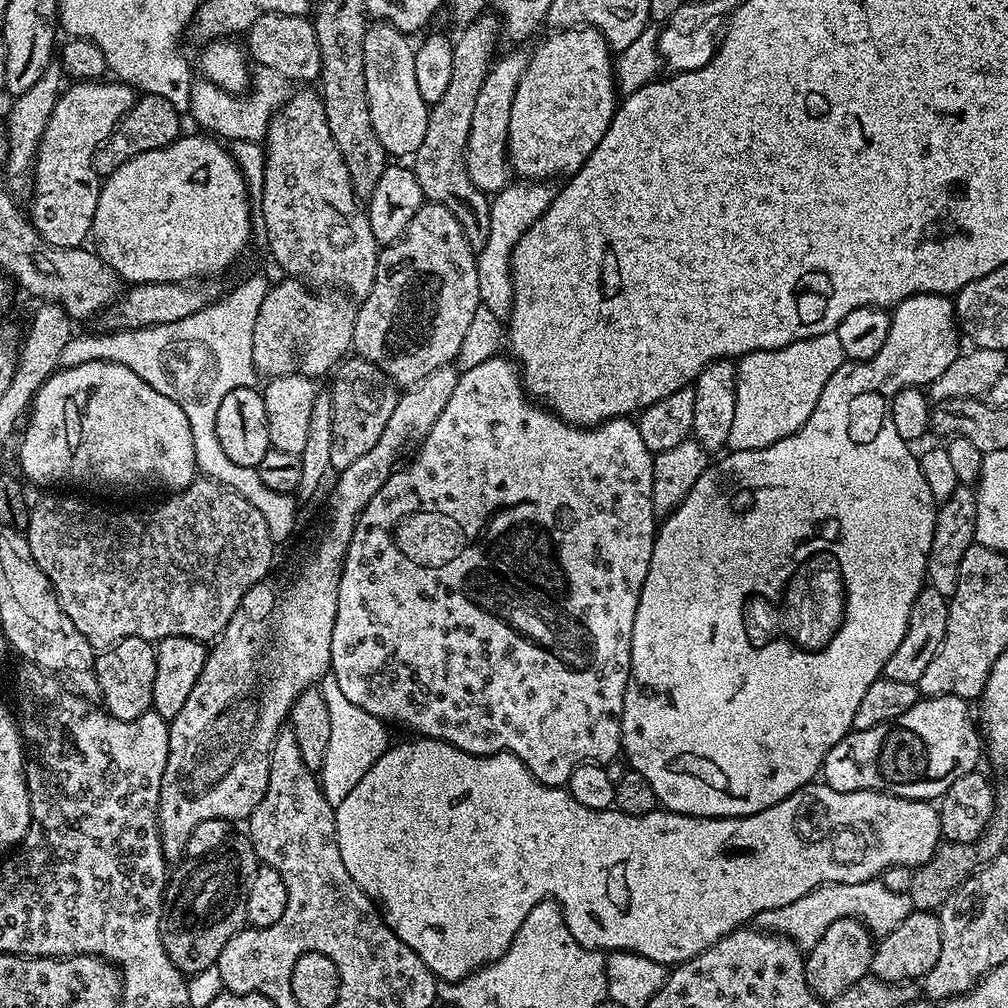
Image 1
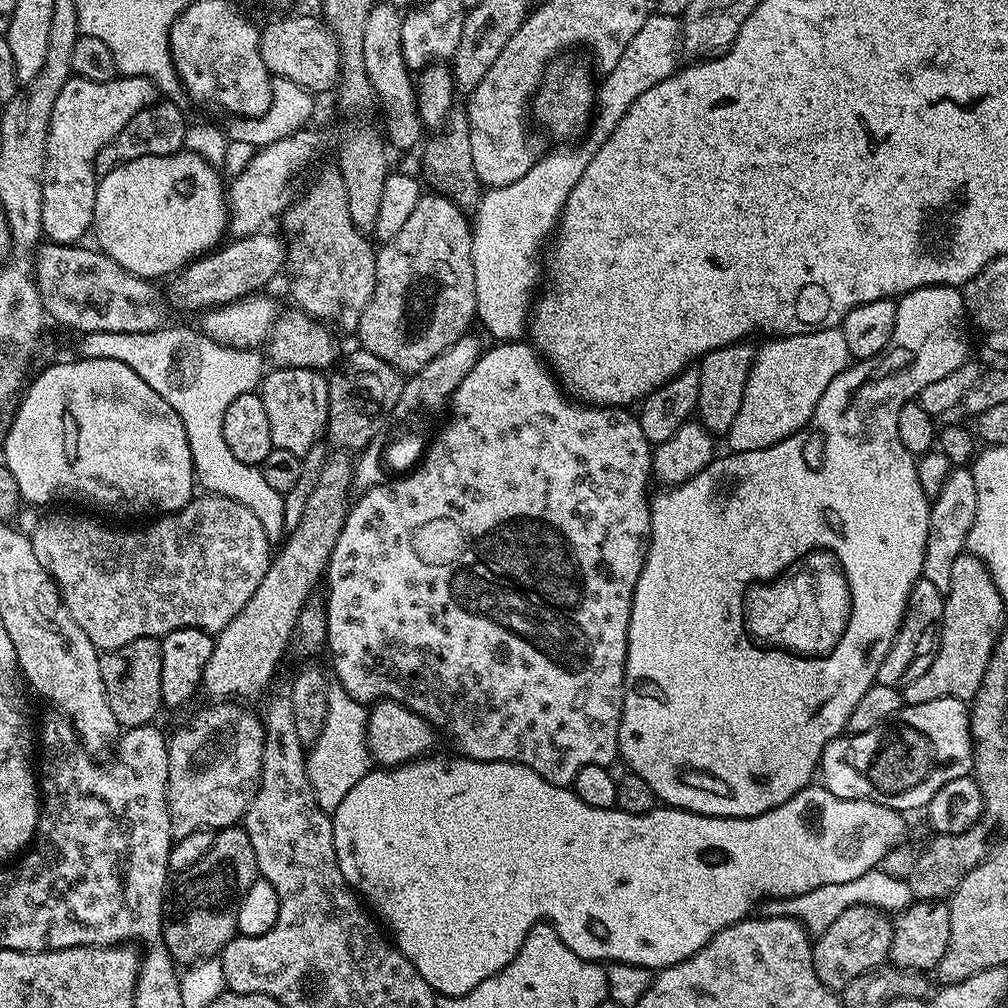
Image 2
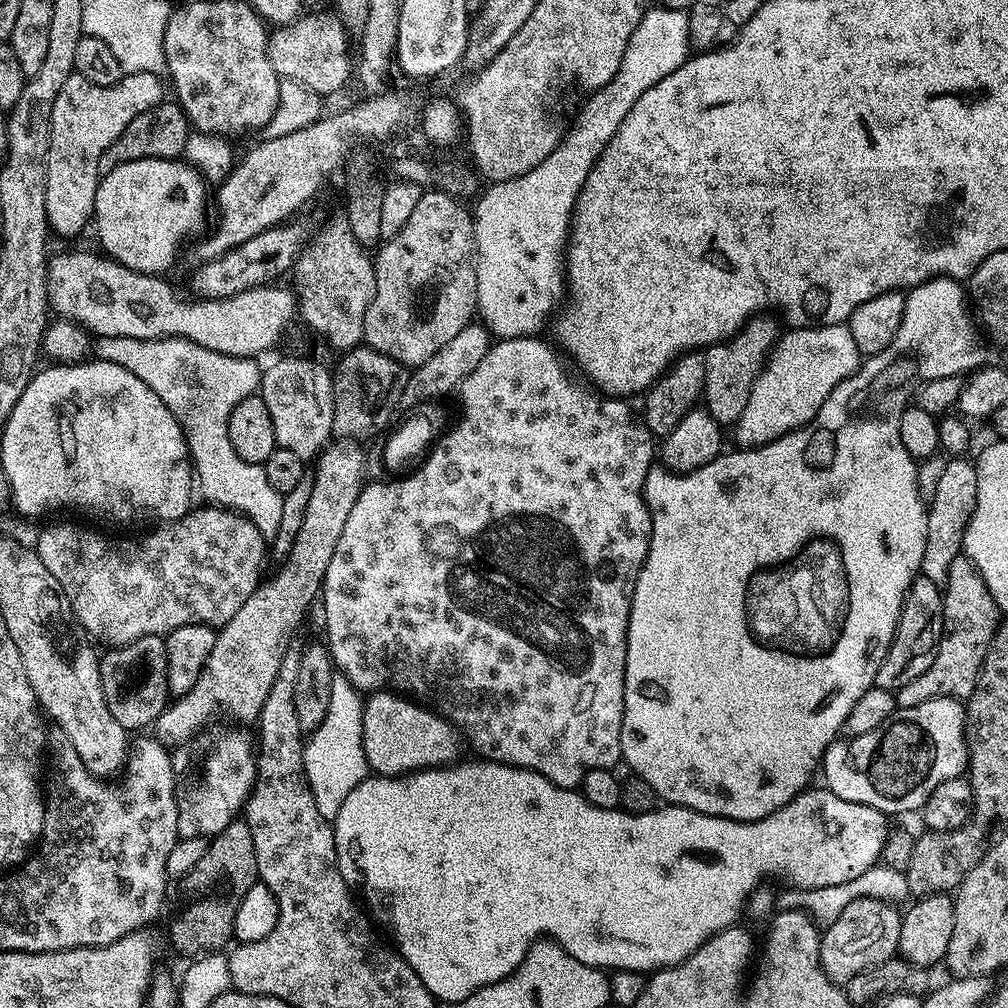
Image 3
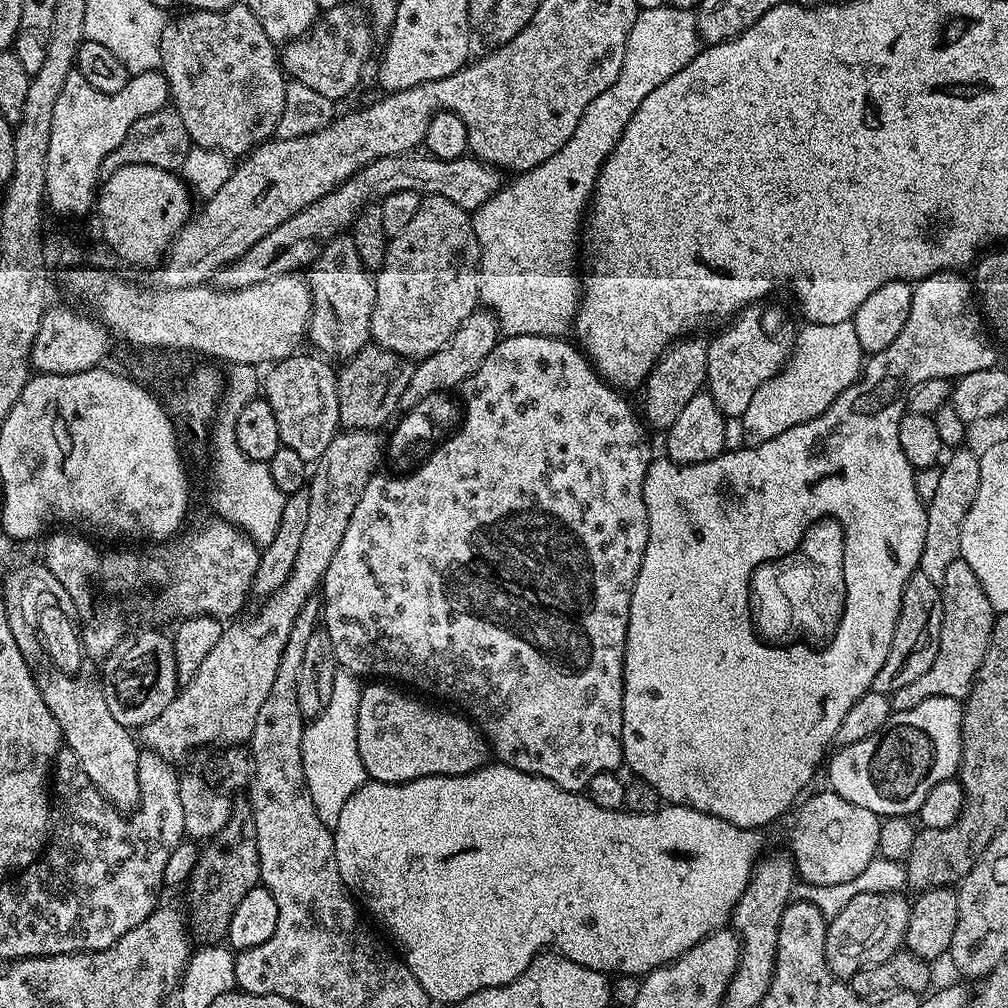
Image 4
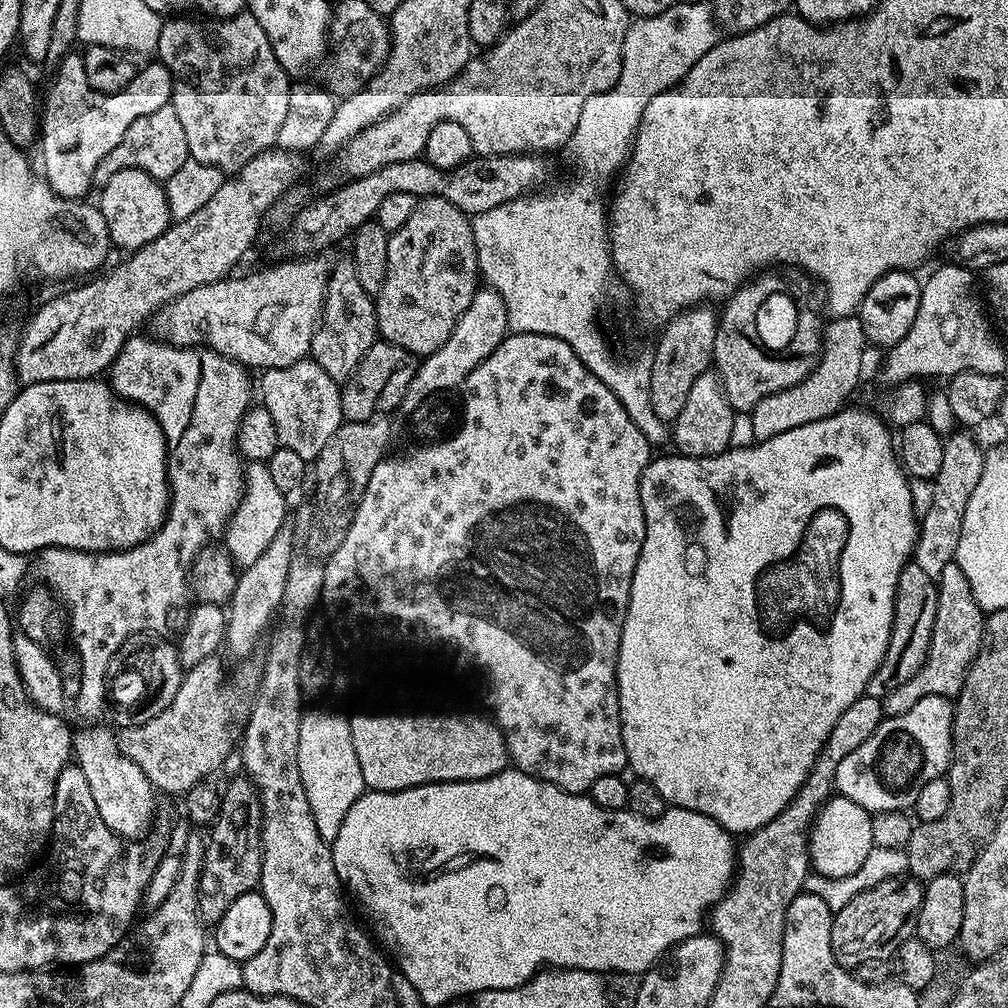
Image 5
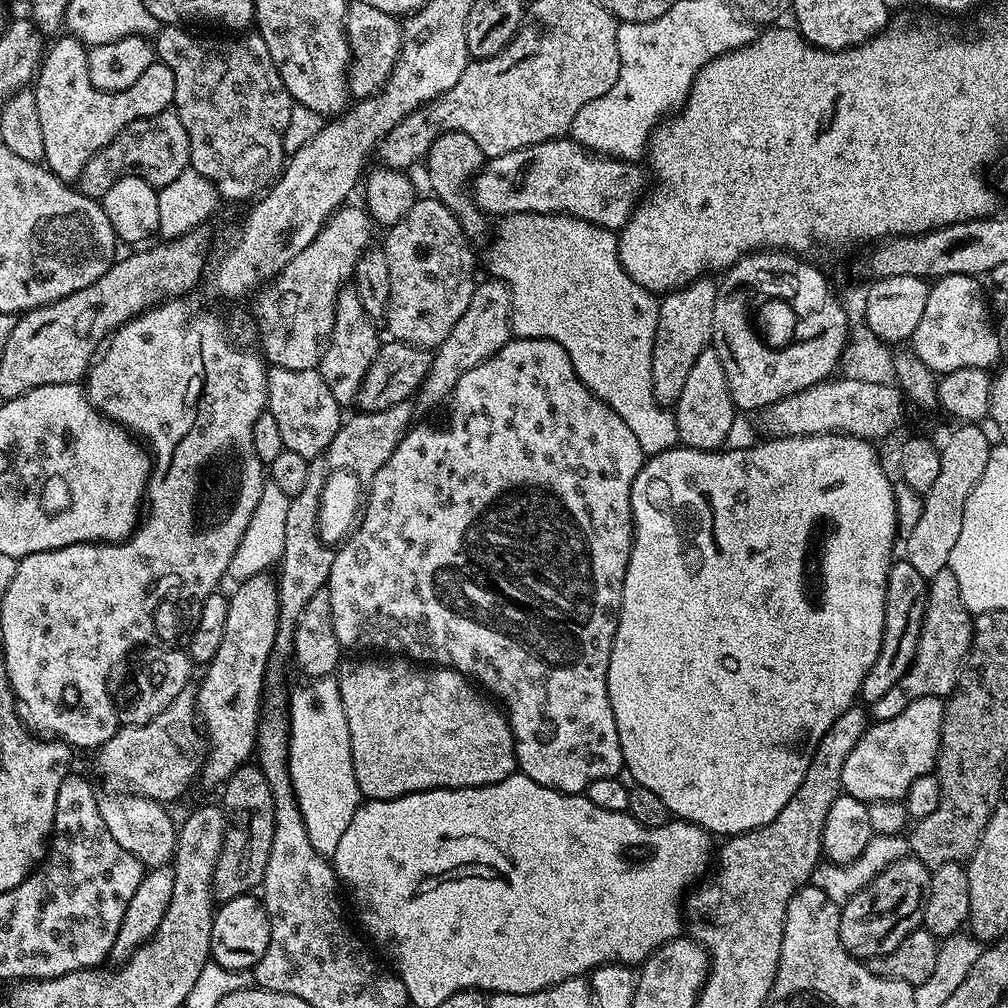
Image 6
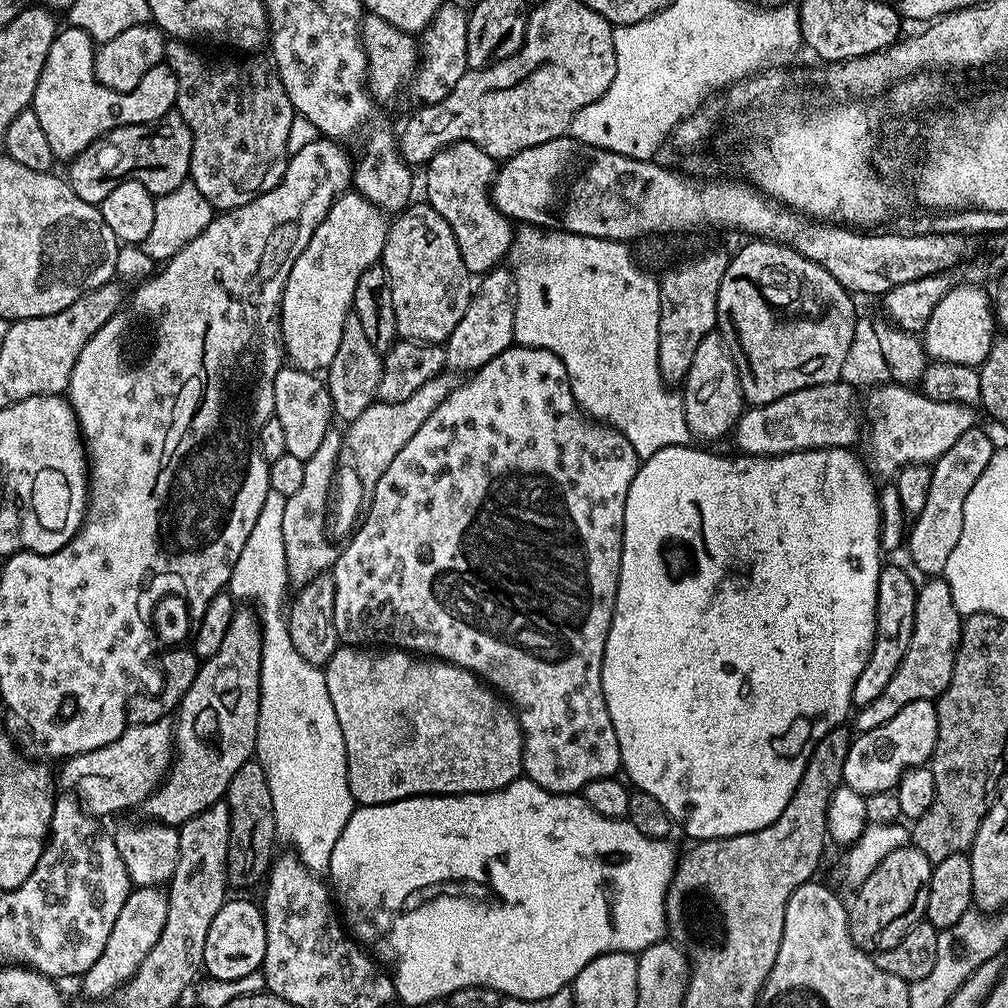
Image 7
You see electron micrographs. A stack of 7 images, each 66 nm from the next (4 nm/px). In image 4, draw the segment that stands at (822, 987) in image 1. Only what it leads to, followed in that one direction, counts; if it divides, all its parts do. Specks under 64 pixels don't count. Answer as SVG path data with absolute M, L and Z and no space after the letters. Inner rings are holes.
M867 892L850 898L846 907L828 920L826 930L826 962L835 976L851 978L858 970L871 964L886 962L886 958L901 951L910 918L910 900L902 893Z

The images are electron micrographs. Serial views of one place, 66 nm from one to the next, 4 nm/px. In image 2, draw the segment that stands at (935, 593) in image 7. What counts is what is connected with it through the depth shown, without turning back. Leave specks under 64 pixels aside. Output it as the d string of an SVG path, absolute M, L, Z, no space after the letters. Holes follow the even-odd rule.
M965 550L954 561L954 571L950 574L950 590L944 598L944 617L940 649L930 662L930 670L922 678L914 678L902 689L905 705L934 702L938 698L958 698L971 701L982 686L994 646L1005 631L1004 612L1006 606L996 589L996 583L985 566L971 552Z

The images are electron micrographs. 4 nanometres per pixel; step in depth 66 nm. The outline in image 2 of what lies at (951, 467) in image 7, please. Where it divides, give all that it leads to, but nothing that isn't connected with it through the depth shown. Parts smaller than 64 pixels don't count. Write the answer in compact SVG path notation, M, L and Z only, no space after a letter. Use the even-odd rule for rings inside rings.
M956 466L946 478L946 486L931 501L928 510L928 537L924 551L923 579L929 580L938 590L947 594L950 590L950 574L954 571L954 561L968 547L968 535L978 514L978 486L974 486L971 467Z

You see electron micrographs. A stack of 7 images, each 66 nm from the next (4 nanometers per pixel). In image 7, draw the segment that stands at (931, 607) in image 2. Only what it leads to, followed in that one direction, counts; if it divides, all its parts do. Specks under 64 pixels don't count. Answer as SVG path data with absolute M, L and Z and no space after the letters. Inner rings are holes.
M885 563L878 578L878 598L876 599L876 637L870 650L870 658L858 674L858 682L852 695L853 705L857 709L865 708L874 698L886 690L890 678L894 678L894 670L902 666L902 658L906 658L906 650L910 650L910 638L914 634L914 606L918 591L917 581L912 581L913 573L899 568L896 564Z

